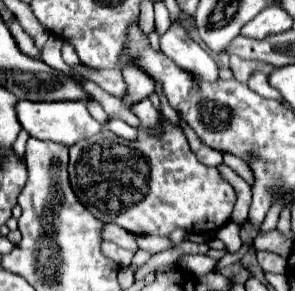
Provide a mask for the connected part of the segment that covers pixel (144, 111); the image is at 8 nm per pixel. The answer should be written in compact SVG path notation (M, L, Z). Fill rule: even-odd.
M142 100L132 106L132 112L142 120L142 126L156 126L160 122L160 112L152 106L152 102Z

